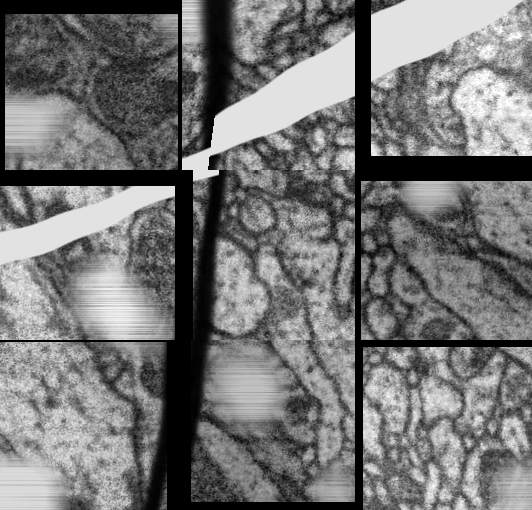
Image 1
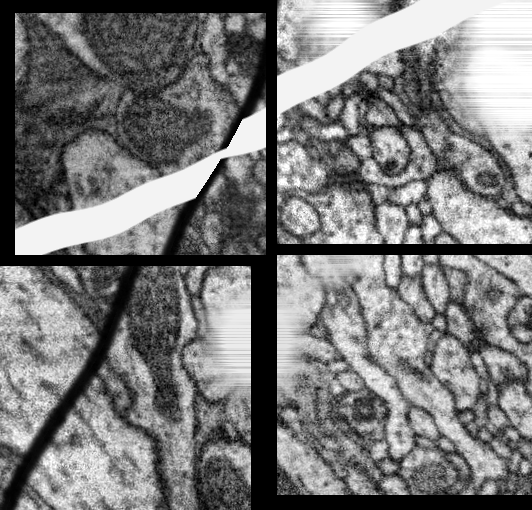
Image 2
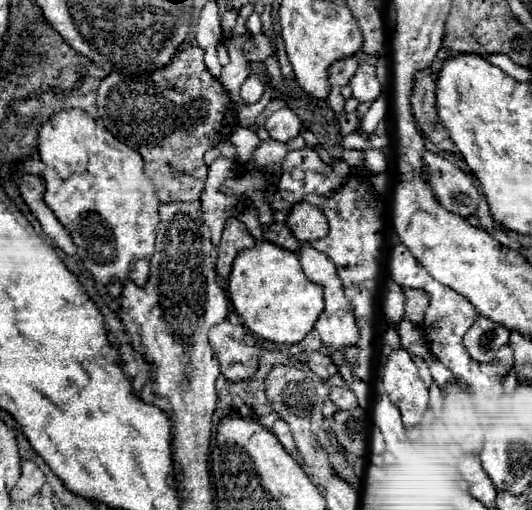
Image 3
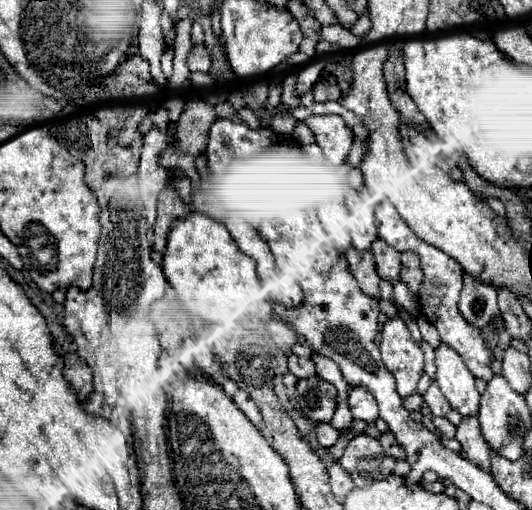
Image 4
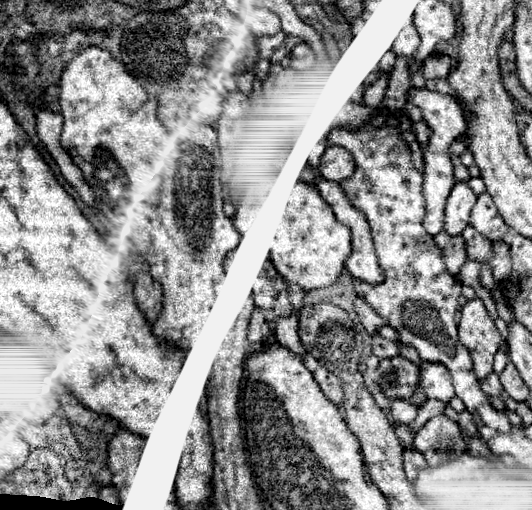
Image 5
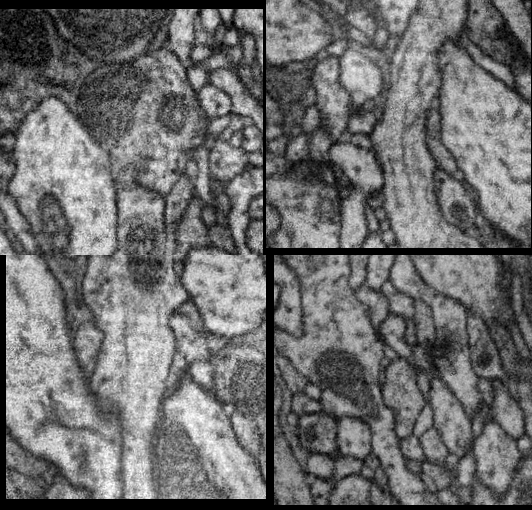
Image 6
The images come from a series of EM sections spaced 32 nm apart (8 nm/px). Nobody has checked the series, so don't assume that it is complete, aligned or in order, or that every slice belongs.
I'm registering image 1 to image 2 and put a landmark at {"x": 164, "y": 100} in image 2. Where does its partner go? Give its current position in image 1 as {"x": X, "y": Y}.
{"x": 150, "y": 66}

